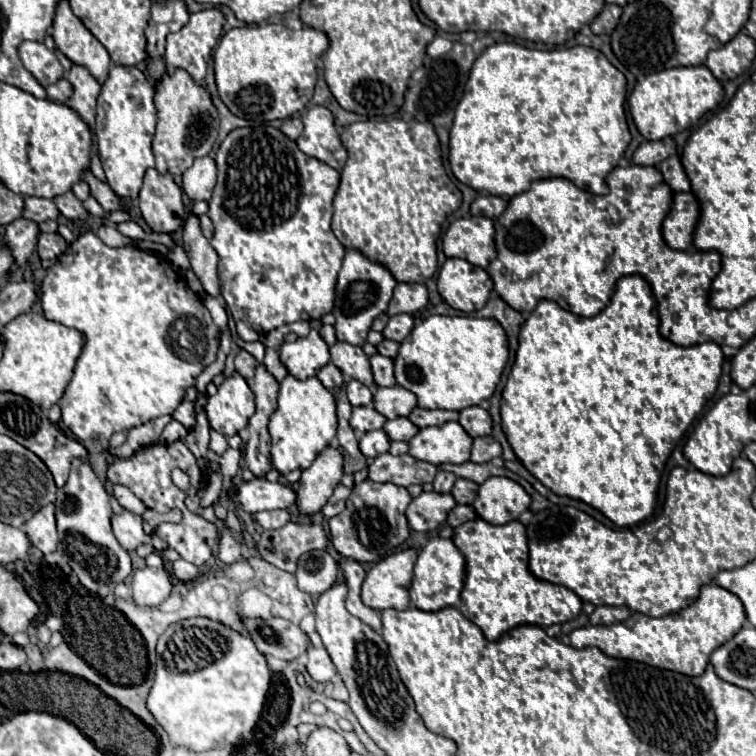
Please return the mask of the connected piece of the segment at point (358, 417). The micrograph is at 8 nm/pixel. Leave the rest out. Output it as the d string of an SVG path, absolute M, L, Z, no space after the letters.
M367 405L367 407L353 407L353 417L351 417L351 425L357 431L375 431L381 429L385 425L385 417L381 413L375 411L375 407Z

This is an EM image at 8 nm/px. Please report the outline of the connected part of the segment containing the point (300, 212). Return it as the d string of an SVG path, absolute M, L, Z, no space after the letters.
M241 127L231 131L219 145L217 185L209 201L209 217L215 225L211 245L219 255L221 295L235 321L245 321L257 333L269 333L293 321L313 321L335 307L335 285L345 247L331 231L333 197L339 189L339 171L305 155L293 139L279 129Z

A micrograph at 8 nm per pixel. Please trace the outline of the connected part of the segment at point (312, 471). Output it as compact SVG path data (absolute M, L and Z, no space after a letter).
M327 445L309 469L301 473L297 485L297 507L303 515L313 515L331 497L343 477L343 453L339 445Z

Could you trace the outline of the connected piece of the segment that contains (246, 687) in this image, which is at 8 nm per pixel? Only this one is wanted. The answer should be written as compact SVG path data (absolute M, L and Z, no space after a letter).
M217 627L225 639L221 659L211 661L193 673L169 669L159 657L153 689L147 707L153 717L165 727L175 747L189 747L193 751L207 751L235 745L245 731L251 731L263 711L267 691L271 687L271 669L265 655L257 651L251 637L241 635L229 627Z

